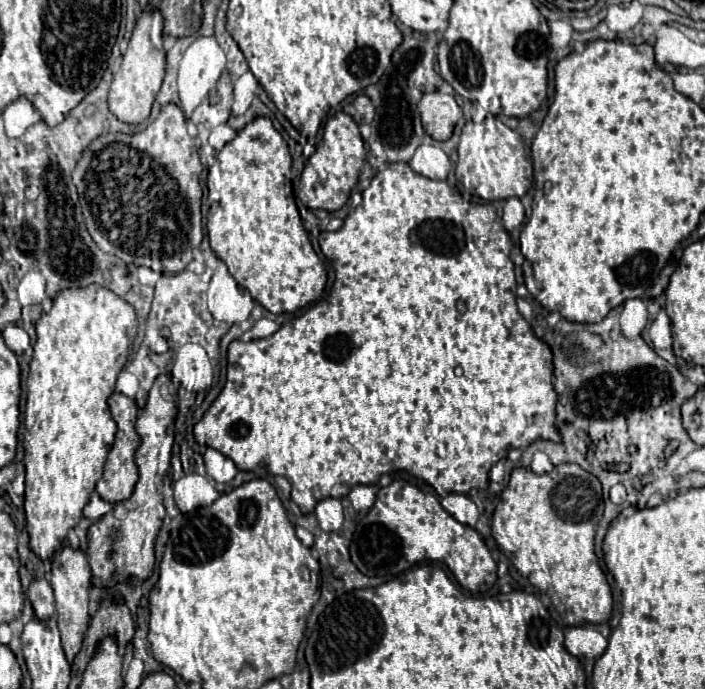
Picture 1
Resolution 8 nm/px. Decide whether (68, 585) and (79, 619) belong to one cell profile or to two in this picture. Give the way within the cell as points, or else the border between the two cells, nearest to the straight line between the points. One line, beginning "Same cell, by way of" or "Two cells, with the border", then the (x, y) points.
Same cell, by way of (70, 602)

